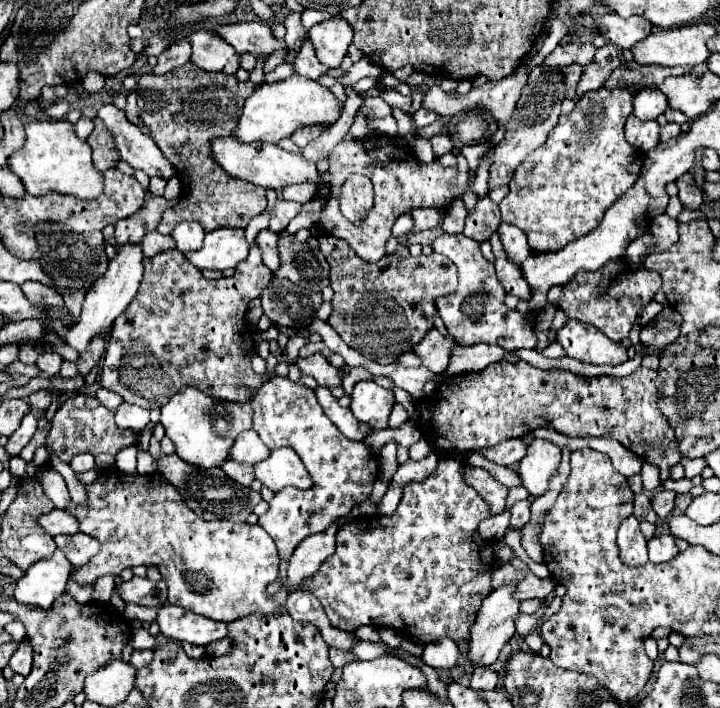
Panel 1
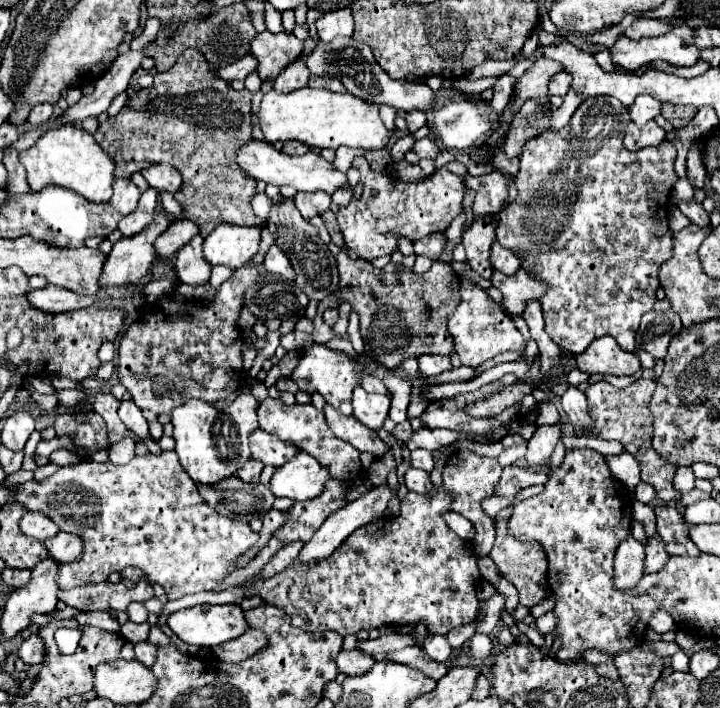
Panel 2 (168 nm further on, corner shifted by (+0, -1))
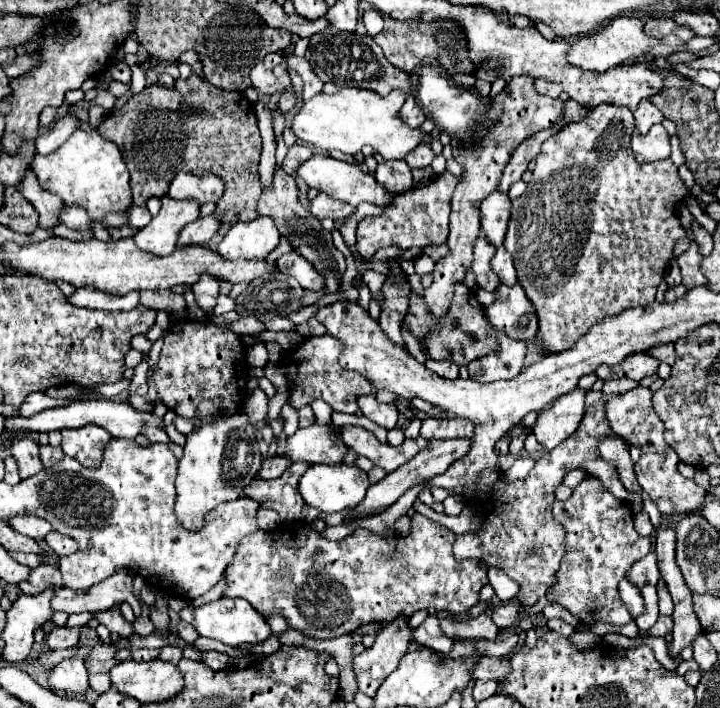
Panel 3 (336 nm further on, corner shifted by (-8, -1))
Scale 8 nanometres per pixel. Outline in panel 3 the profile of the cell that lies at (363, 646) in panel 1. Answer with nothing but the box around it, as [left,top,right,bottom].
[472,657,510,681]

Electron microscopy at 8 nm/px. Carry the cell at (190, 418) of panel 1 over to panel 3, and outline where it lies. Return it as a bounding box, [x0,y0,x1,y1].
[176,411,262,529]

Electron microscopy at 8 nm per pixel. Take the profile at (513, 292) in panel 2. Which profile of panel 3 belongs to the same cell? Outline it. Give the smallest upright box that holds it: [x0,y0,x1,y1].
[486,283,538,339]

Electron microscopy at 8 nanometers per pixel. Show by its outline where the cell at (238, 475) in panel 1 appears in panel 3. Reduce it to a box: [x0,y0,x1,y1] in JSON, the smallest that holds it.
[258,455,290,481]

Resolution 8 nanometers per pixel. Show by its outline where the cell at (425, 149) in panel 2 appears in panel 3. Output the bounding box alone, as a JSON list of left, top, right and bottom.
[404,143,434,169]

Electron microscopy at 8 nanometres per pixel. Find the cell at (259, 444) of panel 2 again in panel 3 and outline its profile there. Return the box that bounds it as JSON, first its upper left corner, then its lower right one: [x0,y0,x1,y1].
[284,425,346,463]

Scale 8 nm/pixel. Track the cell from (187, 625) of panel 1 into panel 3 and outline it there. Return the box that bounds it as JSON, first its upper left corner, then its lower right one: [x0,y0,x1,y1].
[194,597,272,645]

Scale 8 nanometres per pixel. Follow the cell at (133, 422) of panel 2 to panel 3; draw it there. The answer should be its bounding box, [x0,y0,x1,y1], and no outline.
[144,425,170,443]

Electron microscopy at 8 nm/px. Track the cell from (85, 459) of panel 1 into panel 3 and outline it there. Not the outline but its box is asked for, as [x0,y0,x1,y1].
[40,445,64,467]

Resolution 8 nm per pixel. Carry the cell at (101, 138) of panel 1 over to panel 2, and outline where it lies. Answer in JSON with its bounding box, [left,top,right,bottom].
[96,47,260,235]

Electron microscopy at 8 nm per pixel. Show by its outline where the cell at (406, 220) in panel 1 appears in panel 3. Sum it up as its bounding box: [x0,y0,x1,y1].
[412,253,436,275]

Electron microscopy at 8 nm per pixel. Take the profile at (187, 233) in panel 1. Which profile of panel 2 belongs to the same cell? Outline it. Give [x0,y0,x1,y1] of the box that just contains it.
[176,235,210,287]

